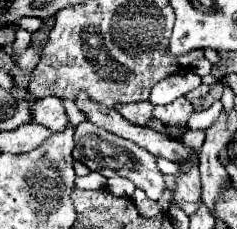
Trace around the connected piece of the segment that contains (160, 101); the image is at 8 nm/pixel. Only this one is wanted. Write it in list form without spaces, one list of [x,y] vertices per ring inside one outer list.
[[[194,71],[174,73],[174,75],[158,81],[158,83],[152,87],[150,103],[152,103],[152,105],[166,105],[166,103],[170,103],[170,101],[186,95],[188,91],[196,89],[200,83],[202,83],[202,77],[196,75]]]

